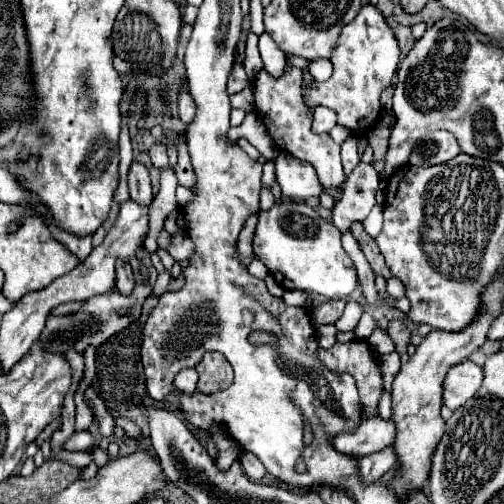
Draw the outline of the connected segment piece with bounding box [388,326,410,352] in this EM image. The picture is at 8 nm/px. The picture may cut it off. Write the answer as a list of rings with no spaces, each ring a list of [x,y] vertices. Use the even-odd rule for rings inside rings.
[[[392,326],[388,328],[388,334],[394,338],[398,352],[404,352],[404,350],[406,350],[406,346],[408,346],[408,342],[410,342],[410,334],[408,334],[404,328],[402,328],[402,330],[394,330]]]

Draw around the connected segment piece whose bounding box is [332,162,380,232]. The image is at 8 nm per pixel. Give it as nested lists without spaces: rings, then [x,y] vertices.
[[[360,162],[354,172],[350,174],[346,188],[342,192],[342,198],[336,202],[332,216],[334,224],[340,232],[348,230],[352,222],[364,220],[372,206],[376,204],[376,190],[378,190],[378,172],[372,164]]]

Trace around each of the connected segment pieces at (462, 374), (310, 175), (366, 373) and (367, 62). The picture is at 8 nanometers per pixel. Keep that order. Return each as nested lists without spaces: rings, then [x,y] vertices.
[[[470,360],[452,366],[444,380],[444,406],[450,410],[464,406],[478,392],[482,378],[482,368]]]
[[[282,152],[276,160],[276,182],[282,190],[284,198],[306,200],[310,196],[320,196],[324,190],[318,182],[318,176],[312,164],[306,164],[288,152]]]
[[[354,338],[354,340],[346,342],[346,344],[336,342],[332,348],[318,348],[314,358],[324,368],[328,368],[330,372],[338,372],[338,376],[342,376],[342,374],[354,376],[354,380],[358,384],[358,392],[360,392],[360,400],[362,400],[364,410],[368,414],[372,414],[372,416],[378,414],[378,400],[382,396],[382,390],[384,390],[384,376],[382,376],[382,368],[380,368],[380,358],[378,358],[378,354],[372,350],[372,346],[366,340]]]
[[[366,4],[358,16],[342,28],[330,60],[334,64],[332,78],[328,82],[314,82],[310,90],[304,90],[306,106],[312,110],[320,104],[332,108],[338,112],[338,124],[350,128],[354,134],[368,134],[382,112],[380,94],[392,86],[400,60],[396,36],[376,6]]]

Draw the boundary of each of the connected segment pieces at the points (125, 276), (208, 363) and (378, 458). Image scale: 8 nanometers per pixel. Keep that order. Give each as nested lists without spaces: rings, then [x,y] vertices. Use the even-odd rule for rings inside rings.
[[[120,262],[116,272],[118,272],[118,276],[116,276],[116,288],[120,290],[120,294],[128,296],[134,290],[134,272],[132,272],[130,264]]]
[[[206,352],[206,356],[196,364],[196,372],[200,376],[196,390],[202,394],[214,394],[228,388],[234,378],[230,362],[220,352]]]
[[[386,446],[378,452],[372,452],[364,458],[360,458],[360,476],[364,482],[372,482],[378,480],[380,476],[384,476],[384,472],[388,472],[392,466],[396,464],[396,456],[394,456],[394,448]]]

